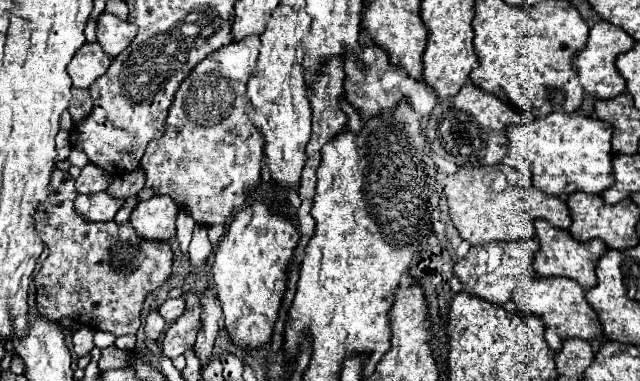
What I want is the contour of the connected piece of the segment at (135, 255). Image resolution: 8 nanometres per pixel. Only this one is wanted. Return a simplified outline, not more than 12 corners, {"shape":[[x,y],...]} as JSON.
{"shape":[[54,168],[38,312],[136,334],[170,244],[74,210]]}

